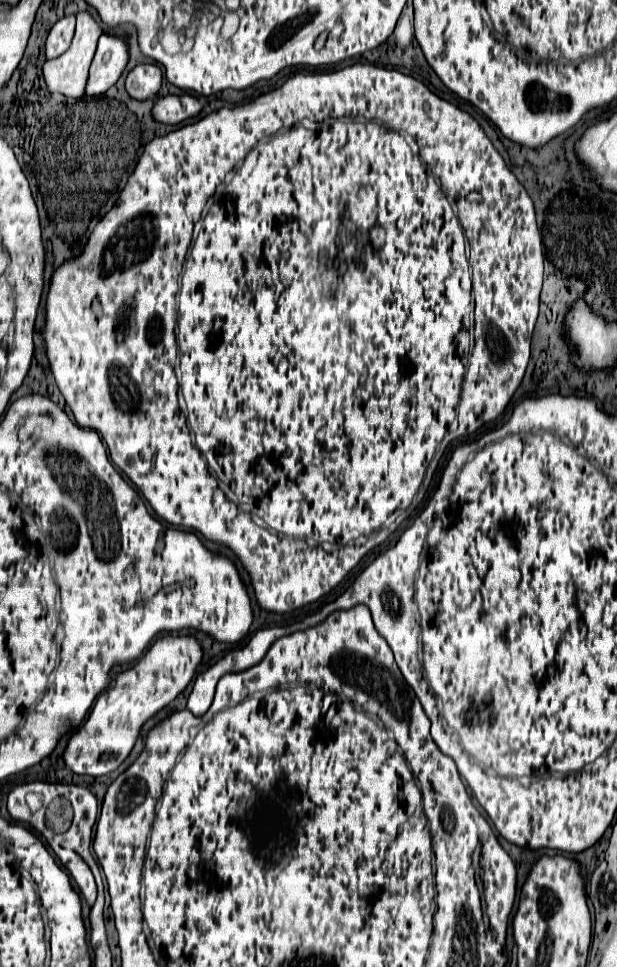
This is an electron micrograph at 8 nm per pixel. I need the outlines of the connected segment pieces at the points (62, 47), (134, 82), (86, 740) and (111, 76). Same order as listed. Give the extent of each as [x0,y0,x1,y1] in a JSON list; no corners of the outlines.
[[46,15,76,59],[126,63,162,99],[62,635,202,777],[86,35,128,95]]

